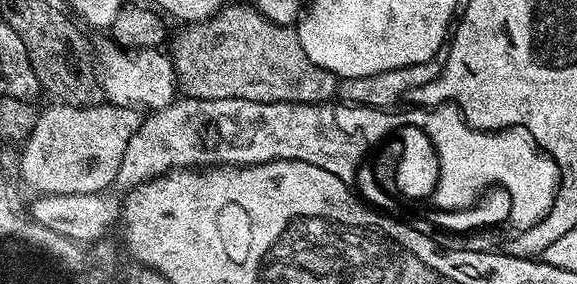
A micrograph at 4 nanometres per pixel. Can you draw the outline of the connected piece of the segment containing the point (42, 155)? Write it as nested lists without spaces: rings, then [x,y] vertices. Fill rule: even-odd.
[[[61,102],[51,105],[39,111],[30,139],[21,149],[23,182],[35,188],[35,193],[48,196],[92,194],[109,189],[120,170],[124,150],[132,142],[132,134],[140,130],[143,113],[109,102],[83,108]]]

